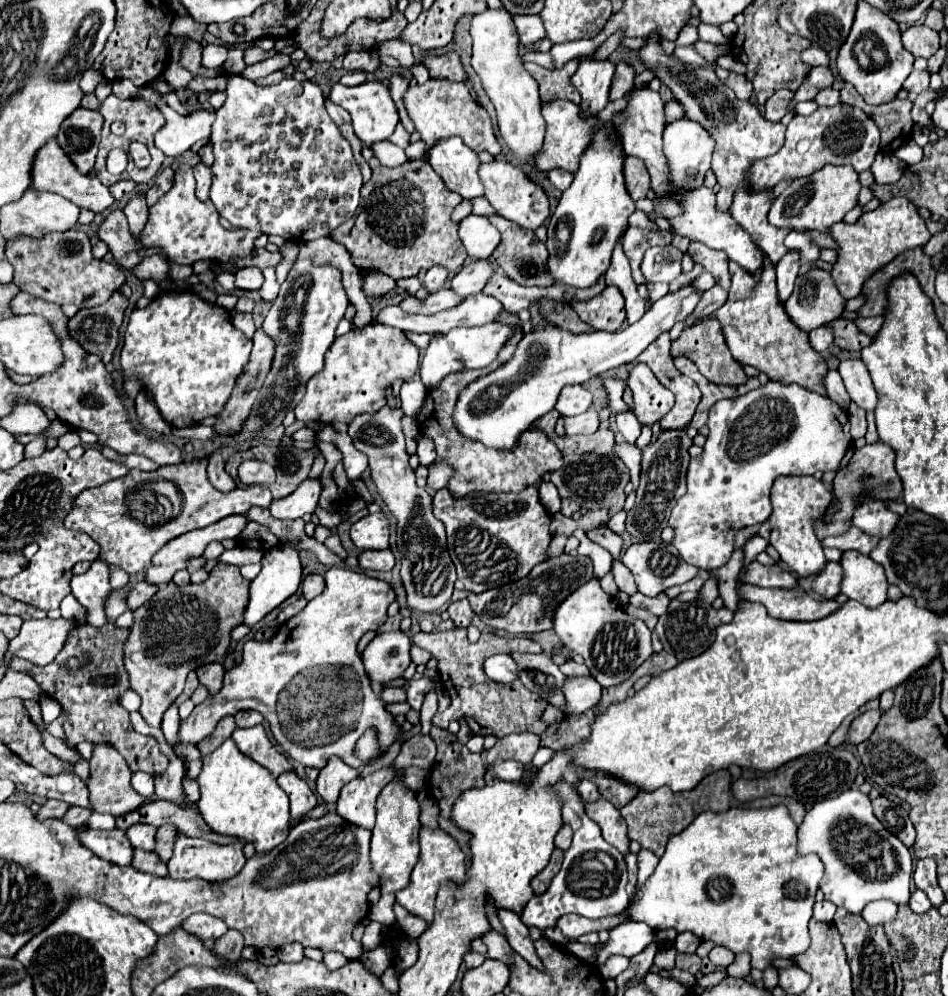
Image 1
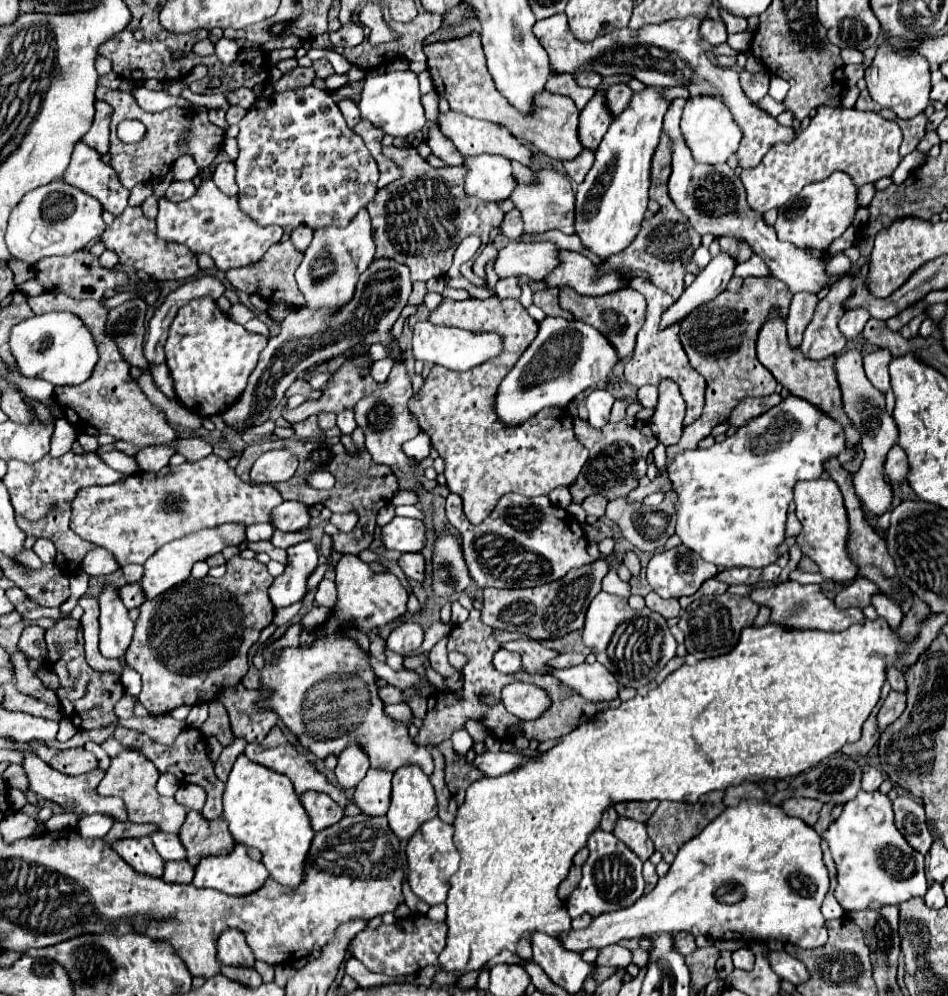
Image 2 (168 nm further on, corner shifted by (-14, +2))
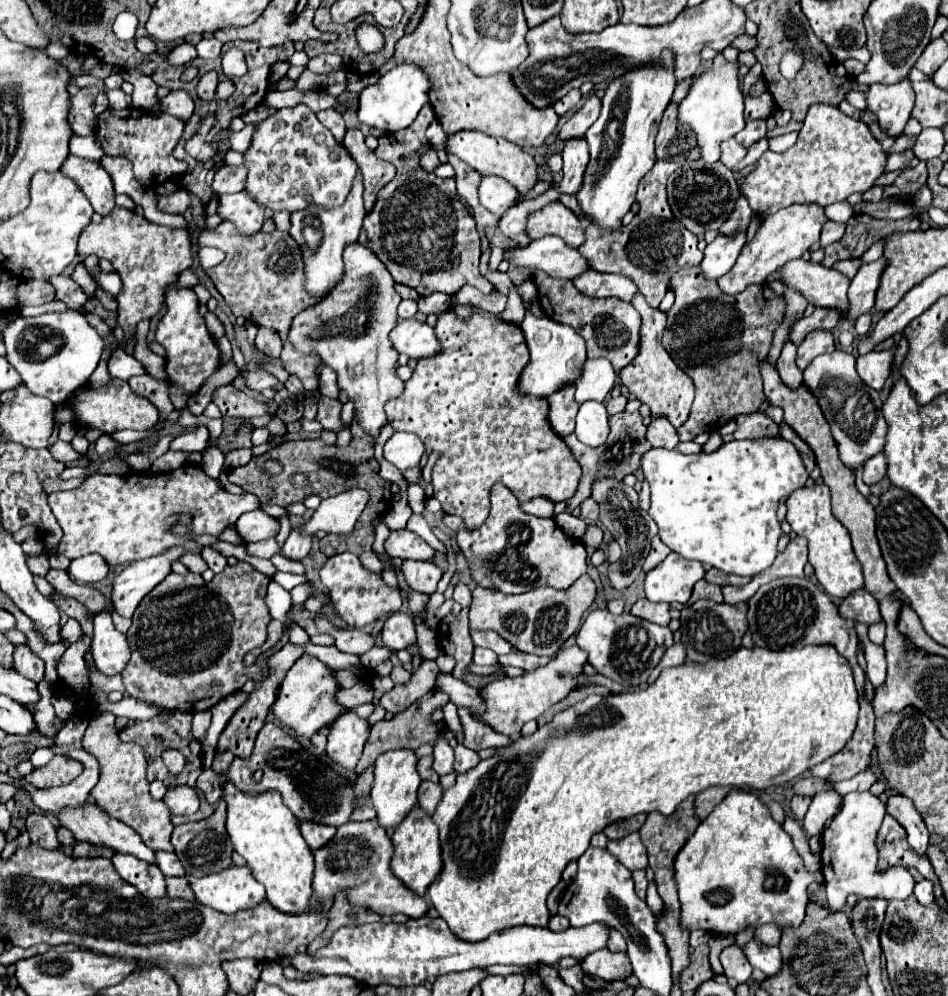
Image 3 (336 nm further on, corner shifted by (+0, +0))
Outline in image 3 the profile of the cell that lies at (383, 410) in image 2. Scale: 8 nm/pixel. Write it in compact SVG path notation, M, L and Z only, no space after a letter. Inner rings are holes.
M353 242L345 246L343 260L345 270L341 282L323 302L295 316L289 342L301 352L315 350L321 360L337 372L339 388L355 402L357 424L377 438L381 426L387 422L383 410L385 402L399 396L403 390L403 382L395 374L399 354L389 340L389 332L397 324L401 296L395 292L393 278L373 250Z

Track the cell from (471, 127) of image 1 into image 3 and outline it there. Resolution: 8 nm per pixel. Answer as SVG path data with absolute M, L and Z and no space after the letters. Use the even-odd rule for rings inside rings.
M459 132L447 138L447 150L459 156L463 162L467 162L471 168L475 168L483 176L501 176L507 182L511 182L523 196L529 194L529 190L539 182L537 178L537 164L535 160L523 152L517 144L507 142L505 138L493 138L485 136L481 132Z

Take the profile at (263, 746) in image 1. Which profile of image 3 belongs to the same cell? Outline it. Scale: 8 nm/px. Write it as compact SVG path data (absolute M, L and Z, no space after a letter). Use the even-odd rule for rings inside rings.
M267 722L261 728L255 742L255 750L249 760L233 760L227 778L245 794L263 794L269 790L277 790L283 798L283 804L295 814L299 822L313 820L317 824L337 828L349 822L355 810L357 794L353 790L353 782L349 782L347 776L331 770L331 766L323 766L323 762L317 756L305 752L303 746L275 722ZM255 770L263 770L261 782L253 780Z

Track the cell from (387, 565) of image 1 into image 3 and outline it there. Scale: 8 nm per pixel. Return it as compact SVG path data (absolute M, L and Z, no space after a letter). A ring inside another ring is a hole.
M405 560L401 566L405 580L411 590L421 592L421 594L435 594L437 582L443 576L443 570L435 566L433 562L417 562L417 560Z

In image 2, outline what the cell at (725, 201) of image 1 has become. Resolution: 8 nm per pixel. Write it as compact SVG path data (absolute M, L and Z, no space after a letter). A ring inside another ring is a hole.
M819 106L809 126L791 144L775 144L759 166L741 172L747 202L755 212L765 214L771 208L783 206L789 198L799 194L803 186L825 180L835 170L853 176L857 186L877 182L879 178L893 174L899 166L899 144L901 128L895 122L881 118L877 112Z

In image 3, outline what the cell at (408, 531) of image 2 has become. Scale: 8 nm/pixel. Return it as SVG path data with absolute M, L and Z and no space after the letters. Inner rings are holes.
M411 530L391 532L391 536L385 542L385 548L389 556L401 558L401 560L429 560L431 562L435 558L435 550Z

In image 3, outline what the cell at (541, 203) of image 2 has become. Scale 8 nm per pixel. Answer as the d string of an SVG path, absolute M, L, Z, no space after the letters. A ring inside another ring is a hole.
M551 202L529 216L527 234L529 238L541 238L547 234L559 236L565 244L579 248L585 242L585 224L561 202Z

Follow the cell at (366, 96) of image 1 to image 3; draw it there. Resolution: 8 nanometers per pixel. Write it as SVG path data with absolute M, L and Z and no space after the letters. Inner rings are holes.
M399 64L393 70L389 70L385 76L381 76L381 80L375 86L367 86L361 92L359 112L357 112L359 120L369 128L377 128L383 132L403 130L413 124L419 110L429 102L429 88L431 80L421 66Z

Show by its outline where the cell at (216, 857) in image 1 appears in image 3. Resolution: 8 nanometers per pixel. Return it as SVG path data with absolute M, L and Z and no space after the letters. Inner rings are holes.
M231 866L219 874L209 874L203 878L187 876L187 880L197 902L223 914L249 910L265 900L265 888L253 880L247 866Z

